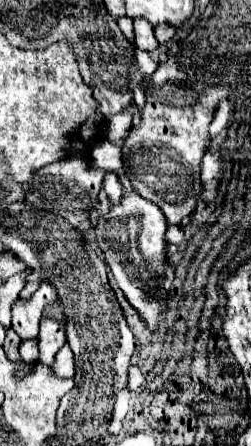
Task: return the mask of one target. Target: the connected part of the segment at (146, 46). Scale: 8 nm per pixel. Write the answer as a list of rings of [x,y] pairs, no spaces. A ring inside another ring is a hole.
[[[138,21],[134,23],[134,33],[136,33],[136,41],[134,45],[142,51],[151,51],[158,49],[158,41],[154,37],[154,29],[150,29],[150,25],[146,25],[146,21]]]

